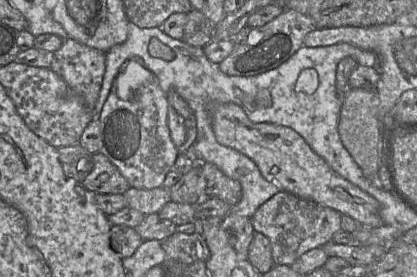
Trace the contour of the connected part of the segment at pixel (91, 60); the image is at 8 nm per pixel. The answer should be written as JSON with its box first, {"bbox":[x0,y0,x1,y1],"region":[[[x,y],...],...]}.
{"bbox":[50,38,106,115],"region":[[[67,38],[54,53],[50,68],[78,95],[92,115],[106,71],[106,53]]]}

